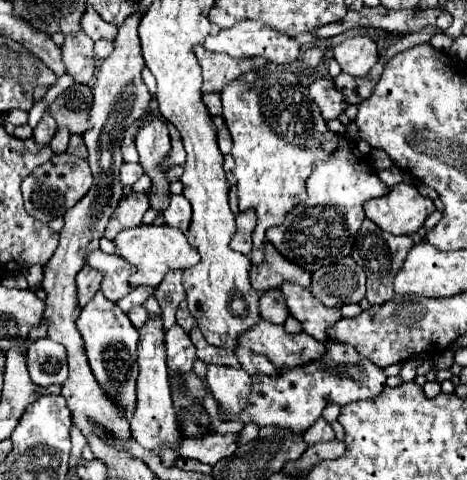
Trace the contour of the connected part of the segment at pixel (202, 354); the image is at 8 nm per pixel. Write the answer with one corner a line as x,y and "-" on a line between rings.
193,327
193,331
189,335
191,335
191,341
193,341
195,349
197,349
197,357
203,363
209,363
209,365
225,365
225,367
239,367
239,361
237,361
235,353
233,351
221,351
217,347
209,345
203,339
199,327

